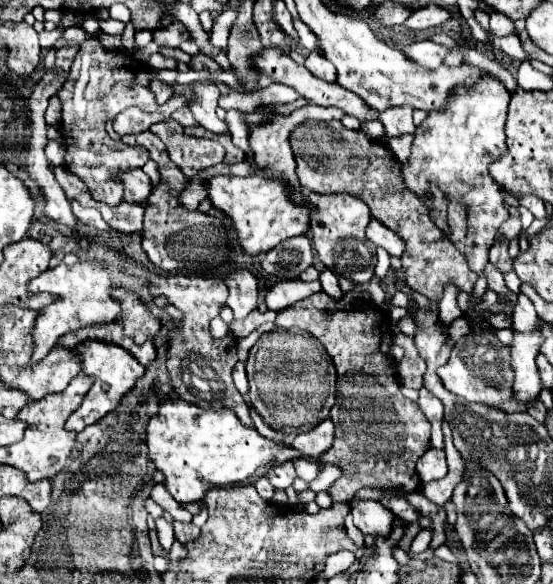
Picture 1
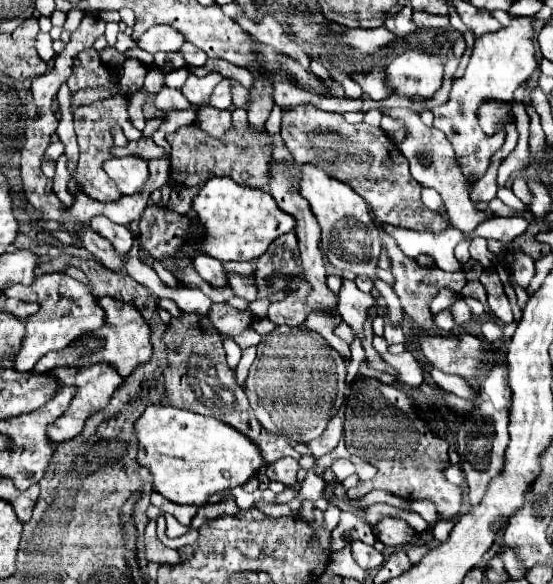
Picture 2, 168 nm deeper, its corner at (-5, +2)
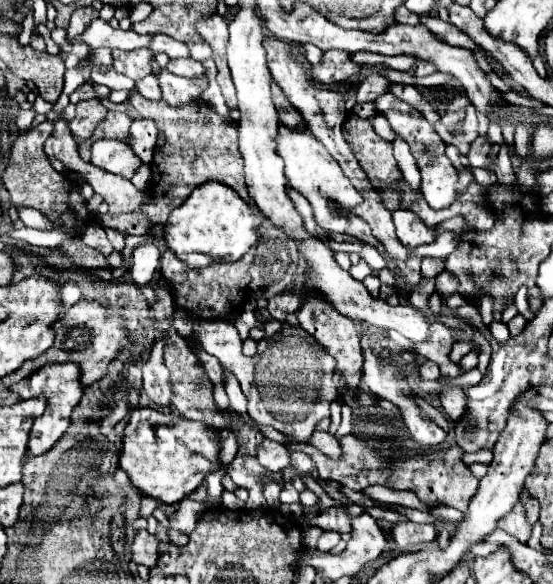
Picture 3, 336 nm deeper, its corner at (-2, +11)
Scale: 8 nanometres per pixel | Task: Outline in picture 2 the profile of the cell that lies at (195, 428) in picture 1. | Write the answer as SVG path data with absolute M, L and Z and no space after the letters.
M149 403L135 429L139 441L137 461L153 473L155 491L177 505L203 507L209 495L251 481L265 465L261 449L231 425L173 405Z

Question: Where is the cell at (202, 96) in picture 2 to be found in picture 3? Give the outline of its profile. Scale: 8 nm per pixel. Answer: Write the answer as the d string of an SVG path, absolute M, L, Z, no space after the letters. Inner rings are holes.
M176 58L176 60L170 60L166 68L168 68L168 72L178 74L182 78L192 78L192 76L202 76L204 74L204 66L200 62L196 62L194 58ZM170 64L172 64L172 70L170 70Z

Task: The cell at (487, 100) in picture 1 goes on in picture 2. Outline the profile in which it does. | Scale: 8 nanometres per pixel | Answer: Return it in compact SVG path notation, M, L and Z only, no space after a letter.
M529 17L513 19L509 27L487 33L481 39L475 41L473 53L467 65L467 71L461 79L455 79L449 91L449 99L433 109L433 127L445 133L447 141L455 149L457 163L461 167L461 173L465 177L483 177L485 171L491 165L491 157L503 147L505 143L505 131L499 129L493 135L487 135L477 117L477 109L483 101L499 101L499 103L511 103L515 89L527 81L535 67L535 31L531 27Z

